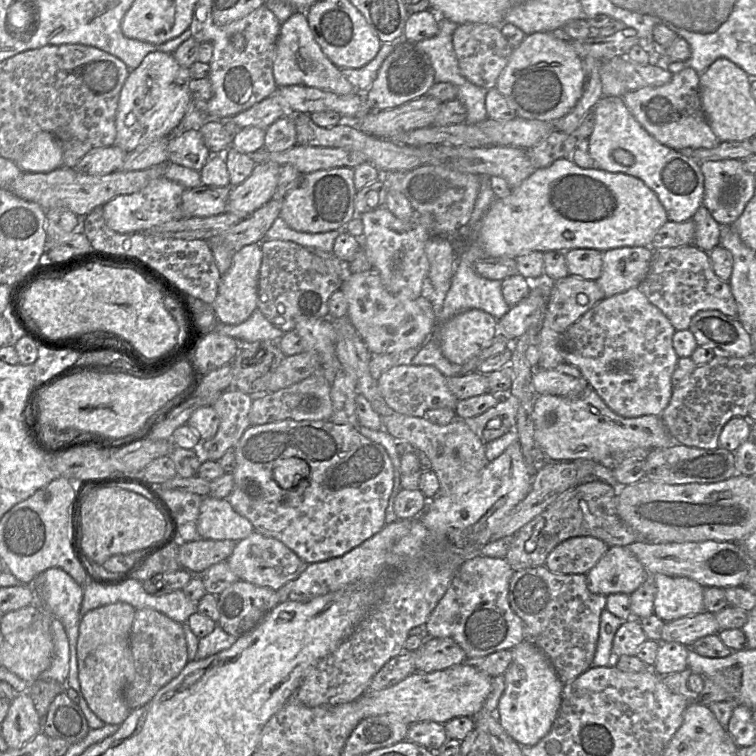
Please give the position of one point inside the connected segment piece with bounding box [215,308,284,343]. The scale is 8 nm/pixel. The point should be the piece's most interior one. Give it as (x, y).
(256, 328)

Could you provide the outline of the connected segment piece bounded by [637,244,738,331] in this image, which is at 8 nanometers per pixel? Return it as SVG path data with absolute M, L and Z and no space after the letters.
M693 244L655 249L648 273L637 288L663 312L676 331L689 329L691 319L700 311L717 310L731 318L738 315L729 282L715 274L709 254Z

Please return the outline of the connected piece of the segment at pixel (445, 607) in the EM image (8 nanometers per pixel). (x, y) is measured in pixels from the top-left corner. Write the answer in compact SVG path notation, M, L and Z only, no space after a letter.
M477 555L467 559L456 571L447 591L425 623L428 638L453 639L464 650L466 662L476 662L496 651L511 650L524 641L523 621L509 603L510 580L514 572L505 558Z

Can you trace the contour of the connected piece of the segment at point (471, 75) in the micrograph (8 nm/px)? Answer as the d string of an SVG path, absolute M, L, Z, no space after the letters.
M477 23L459 25L453 33L453 47L462 75L473 84L488 90L495 88L514 48L501 33L500 26Z

